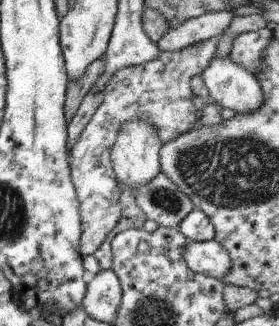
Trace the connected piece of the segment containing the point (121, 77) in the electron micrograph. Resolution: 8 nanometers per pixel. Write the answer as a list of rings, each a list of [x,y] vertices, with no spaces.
[[[217,37],[200,41],[199,43],[192,43],[175,51],[159,50],[152,60],[119,68],[105,82],[101,101],[91,114],[89,121],[83,126],[82,132],[76,137],[75,143],[70,147],[70,178],[79,202],[80,238],[78,252],[81,257],[91,255],[103,241],[110,238],[109,235],[112,229],[120,220],[121,193],[116,181],[116,175],[113,173],[109,163],[110,149],[115,143],[118,129],[127,120],[149,122],[155,128],[156,135],[162,145],[193,129],[197,110],[192,103],[190,80],[194,75],[199,76],[212,60],[216,39]]]

